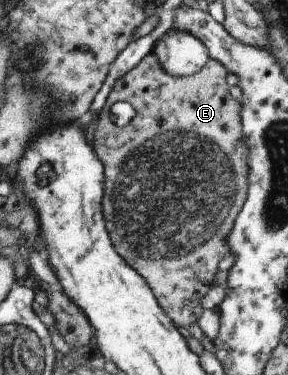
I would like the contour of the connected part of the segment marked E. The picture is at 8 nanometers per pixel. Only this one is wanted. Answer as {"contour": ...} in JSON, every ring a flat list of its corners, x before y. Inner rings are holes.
{"contour":[[150,51,134,68,128,73,120,77,116,81,116,85,112,88,103,109,100,111,99,124,95,131,95,137,92,141,93,146,97,149,98,155,105,163,105,220,109,229,114,247,118,253,133,267,141,272,142,277,153,288,154,295,166,313,175,321,177,326,185,330,192,323,196,323,202,315,202,307,200,301,204,299,204,295,214,286,214,277,218,273,220,261,231,253,229,246,229,235,232,233,234,224,237,222,238,214,245,206,248,189,249,189,249,171,248,149,245,144,245,135,243,134,243,117,242,104,232,95,230,95,230,87,228,87,229,71,223,63,217,59,210,58,210,61,204,66,204,69,198,71,197,74,178,77,170,75,169,72,162,67,156,54],[118,101,129,102,135,110,135,116,125,126,114,125,114,121,110,119,110,109,114,103]]}

